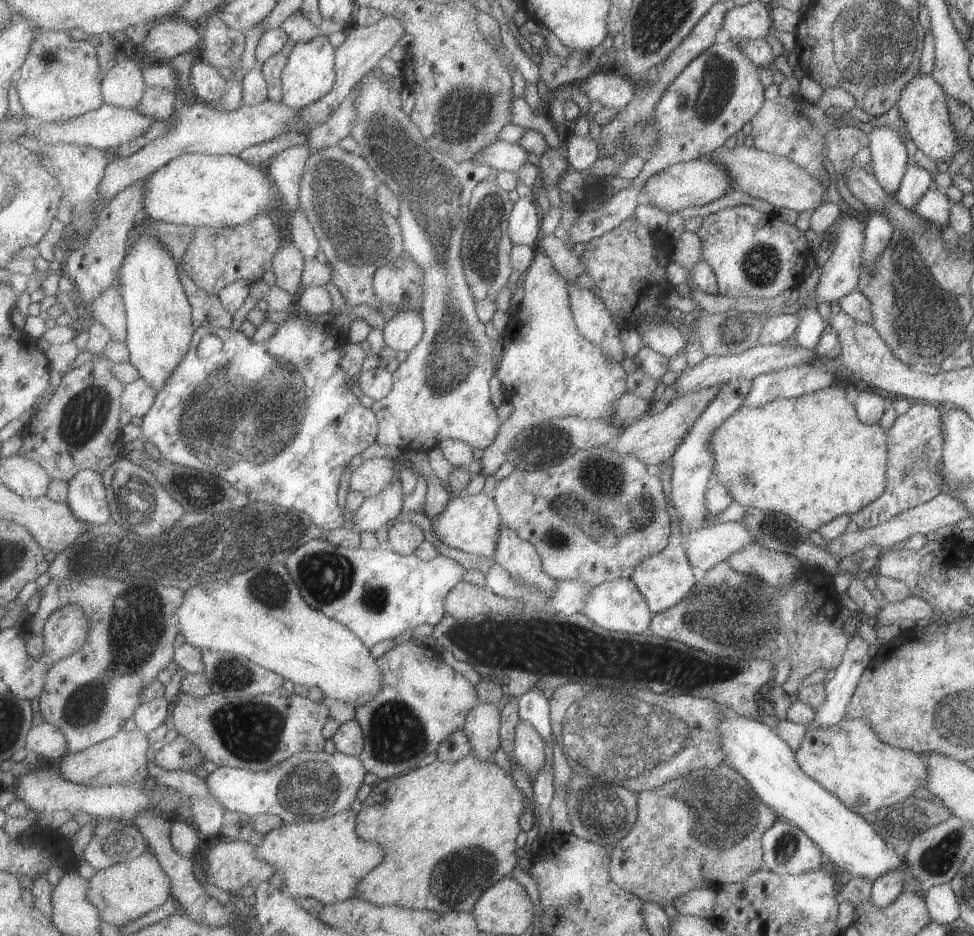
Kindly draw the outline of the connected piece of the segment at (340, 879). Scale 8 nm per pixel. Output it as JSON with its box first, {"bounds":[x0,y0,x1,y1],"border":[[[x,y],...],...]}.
{"bounds":[257,809,387,904],"border":[[[350,809],[340,812],[336,816],[319,821],[310,821],[307,823],[285,824],[278,830],[266,835],[264,844],[257,846],[262,860],[267,860],[270,864],[275,864],[278,872],[271,880],[273,885],[279,889],[287,891],[290,897],[299,898],[317,898],[324,904],[334,904],[358,897],[358,888],[363,880],[386,860],[387,852],[384,852],[384,846],[378,842],[368,842],[362,840],[359,833],[359,814]]]}

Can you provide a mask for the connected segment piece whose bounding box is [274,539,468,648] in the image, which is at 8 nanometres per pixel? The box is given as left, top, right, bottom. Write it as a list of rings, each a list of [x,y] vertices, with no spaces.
[[[314,539],[292,552],[286,550],[282,554],[276,554],[274,561],[285,563],[289,553],[293,555],[287,560],[288,568],[292,570],[296,584],[299,584],[304,596],[314,608],[327,613],[328,616],[347,624],[364,642],[368,648],[374,648],[376,644],[384,640],[396,640],[404,632],[413,631],[422,624],[431,624],[436,627],[445,616],[447,611],[448,596],[460,583],[468,569],[460,561],[446,555],[440,555],[431,561],[422,560],[416,553],[403,555],[394,549],[356,548],[336,546],[333,542],[324,539]]]

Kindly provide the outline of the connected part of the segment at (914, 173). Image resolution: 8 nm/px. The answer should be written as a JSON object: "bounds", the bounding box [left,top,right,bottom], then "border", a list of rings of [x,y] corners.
{"bounds":[894,163,934,211],"border":[[[918,163],[908,164],[900,188],[894,196],[902,206],[911,211],[916,211],[916,204],[920,202],[920,198],[934,185],[932,174],[920,168]]]}

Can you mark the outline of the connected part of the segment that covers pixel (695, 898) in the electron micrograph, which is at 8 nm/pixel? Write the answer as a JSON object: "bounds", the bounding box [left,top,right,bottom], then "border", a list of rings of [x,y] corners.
{"bounds":[673,888,718,920],"border":[[[694,888],[694,890],[688,890],[682,896],[678,896],[673,905],[679,914],[709,920],[713,918],[716,896],[718,893],[714,889]]]}

